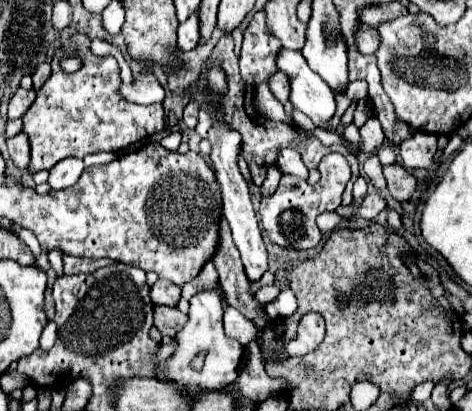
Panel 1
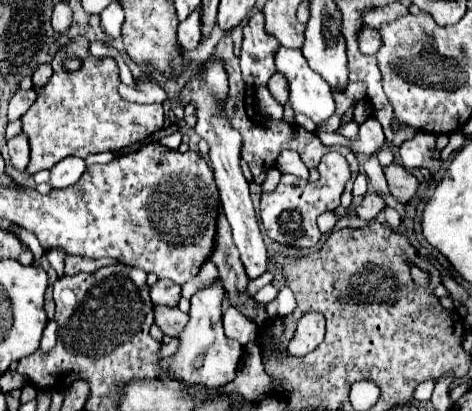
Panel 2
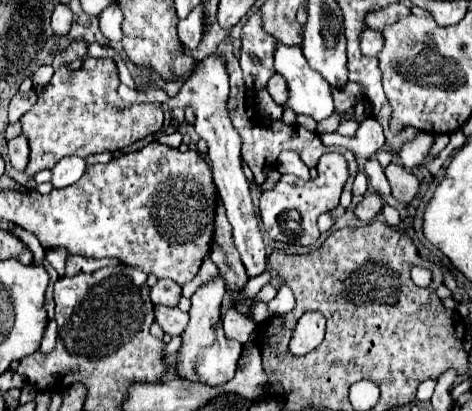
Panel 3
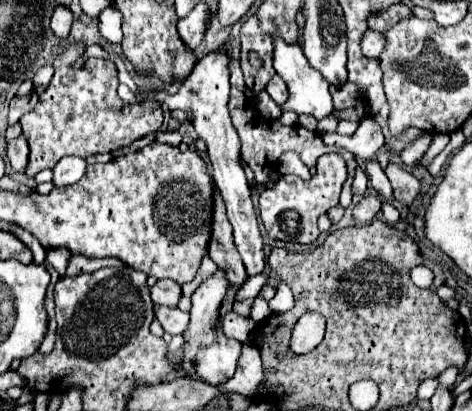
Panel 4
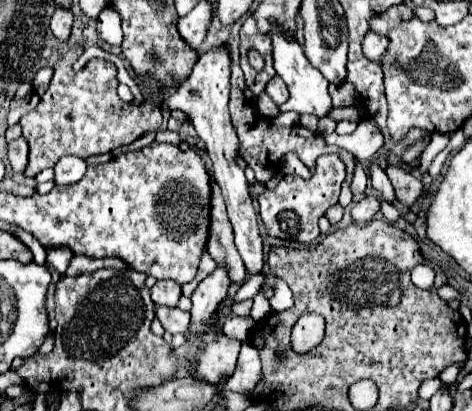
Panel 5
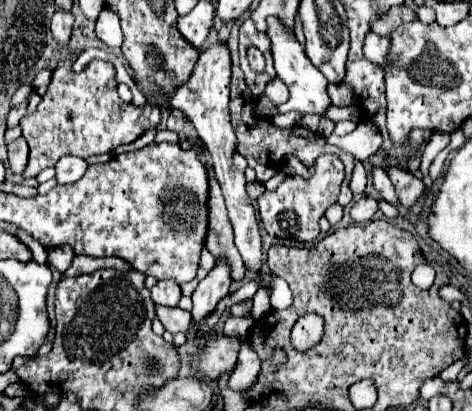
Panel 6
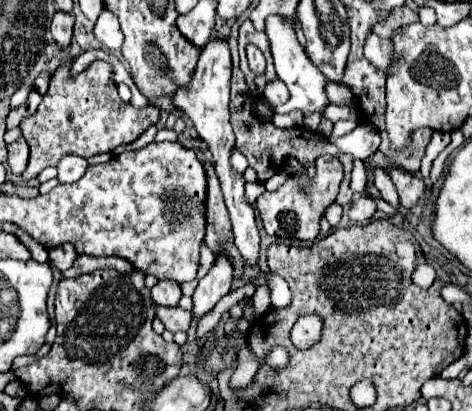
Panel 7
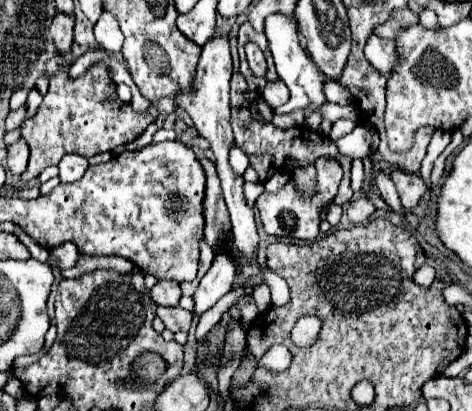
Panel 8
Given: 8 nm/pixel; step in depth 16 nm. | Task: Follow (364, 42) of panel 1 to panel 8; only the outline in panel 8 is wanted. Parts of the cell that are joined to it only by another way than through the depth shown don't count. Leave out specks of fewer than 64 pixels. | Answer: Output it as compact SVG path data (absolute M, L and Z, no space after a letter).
M372 34L366 42L366 48L364 48L364 54L368 58L368 62L384 76L384 78L390 78L392 72L396 68L396 64L400 62L400 54L396 50L396 44L394 40L384 40L384 38L378 38L376 34Z

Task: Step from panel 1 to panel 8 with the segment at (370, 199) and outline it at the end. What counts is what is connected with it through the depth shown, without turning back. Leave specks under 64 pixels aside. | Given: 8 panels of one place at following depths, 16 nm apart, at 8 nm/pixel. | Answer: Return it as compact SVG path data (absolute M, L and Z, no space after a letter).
M360 198L360 200L354 200L348 204L348 210L346 210L346 216L352 224L362 224L370 218L370 214L374 212L374 206L370 200L366 198Z

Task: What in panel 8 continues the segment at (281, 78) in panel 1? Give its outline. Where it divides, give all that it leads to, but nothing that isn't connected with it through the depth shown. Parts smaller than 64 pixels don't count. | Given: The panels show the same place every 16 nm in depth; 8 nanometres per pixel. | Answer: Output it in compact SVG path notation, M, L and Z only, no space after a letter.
M268 82L266 88L264 88L264 92L262 92L262 98L274 110L274 108L278 108L278 106L282 106L282 104L288 102L290 92L288 92L288 88L286 88L284 82Z

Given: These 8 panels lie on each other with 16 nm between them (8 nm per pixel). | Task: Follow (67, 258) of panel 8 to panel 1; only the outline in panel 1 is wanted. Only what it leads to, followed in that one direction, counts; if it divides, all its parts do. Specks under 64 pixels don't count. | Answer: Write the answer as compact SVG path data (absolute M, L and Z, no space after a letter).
M52 250L52 251L48 252L49 262L52 266L52 268L54 268L54 270L56 271L58 276L64 275L63 257L64 257L64 253L59 250Z

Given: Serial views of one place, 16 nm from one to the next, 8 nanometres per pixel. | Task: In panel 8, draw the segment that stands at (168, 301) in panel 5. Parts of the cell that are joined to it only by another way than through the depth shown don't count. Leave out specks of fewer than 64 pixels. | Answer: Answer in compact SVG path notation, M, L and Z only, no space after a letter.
M158 280L158 284L150 290L152 300L158 306L178 306L180 300L180 286L174 280Z

